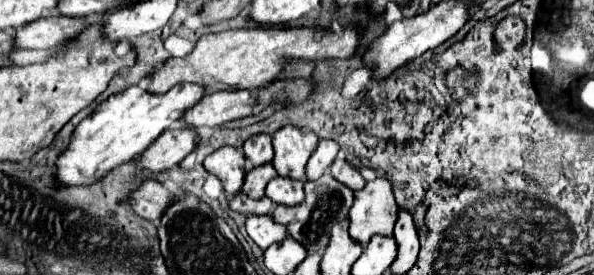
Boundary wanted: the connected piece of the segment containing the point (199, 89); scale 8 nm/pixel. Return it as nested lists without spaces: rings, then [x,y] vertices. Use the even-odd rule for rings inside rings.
[[[177,84],[169,92],[153,94],[139,86],[131,86],[119,94],[109,96],[99,108],[87,116],[75,130],[69,148],[57,160],[57,182],[59,184],[91,184],[115,166],[135,158],[149,144],[157,140],[169,126],[179,122],[187,110],[191,110],[203,96],[207,88],[203,84]]]

